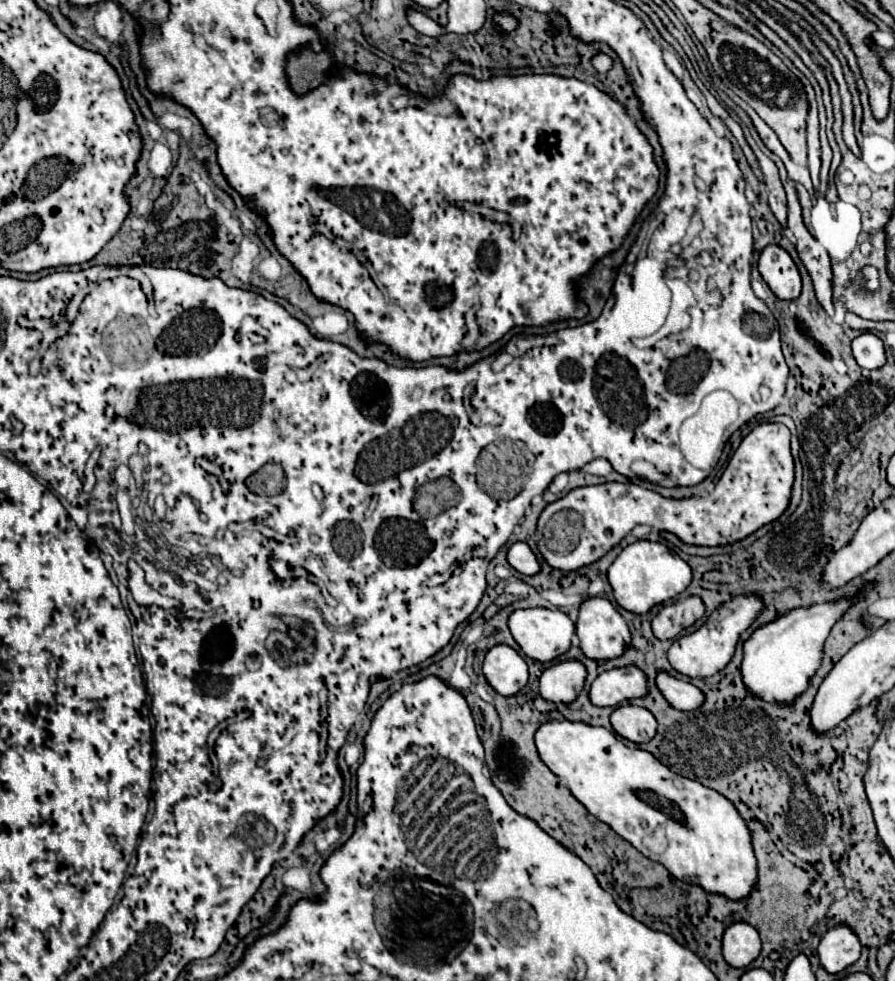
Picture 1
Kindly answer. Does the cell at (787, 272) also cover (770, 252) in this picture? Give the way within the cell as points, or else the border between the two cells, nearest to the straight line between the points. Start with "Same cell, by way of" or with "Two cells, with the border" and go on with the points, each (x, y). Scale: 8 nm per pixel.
Same cell, by way of (782, 280), (768, 265)

